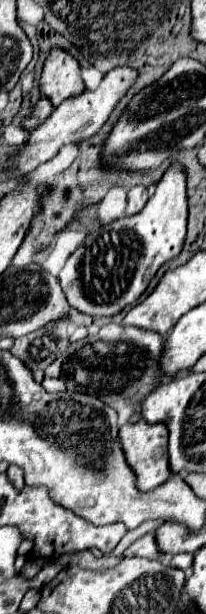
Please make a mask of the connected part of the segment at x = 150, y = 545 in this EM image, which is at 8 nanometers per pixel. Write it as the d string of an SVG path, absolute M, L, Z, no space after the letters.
M149 532L145 536L141 536L139 540L135 540L123 556L145 556L145 558L155 558L155 560L165 560L167 556L159 552L157 542L155 542L155 532Z

